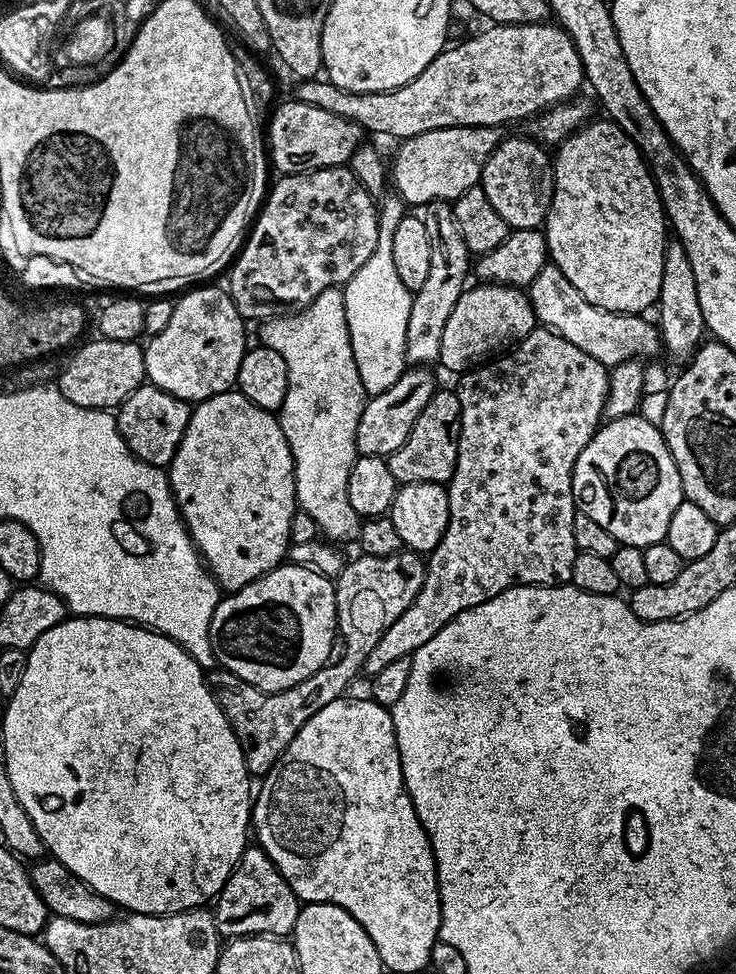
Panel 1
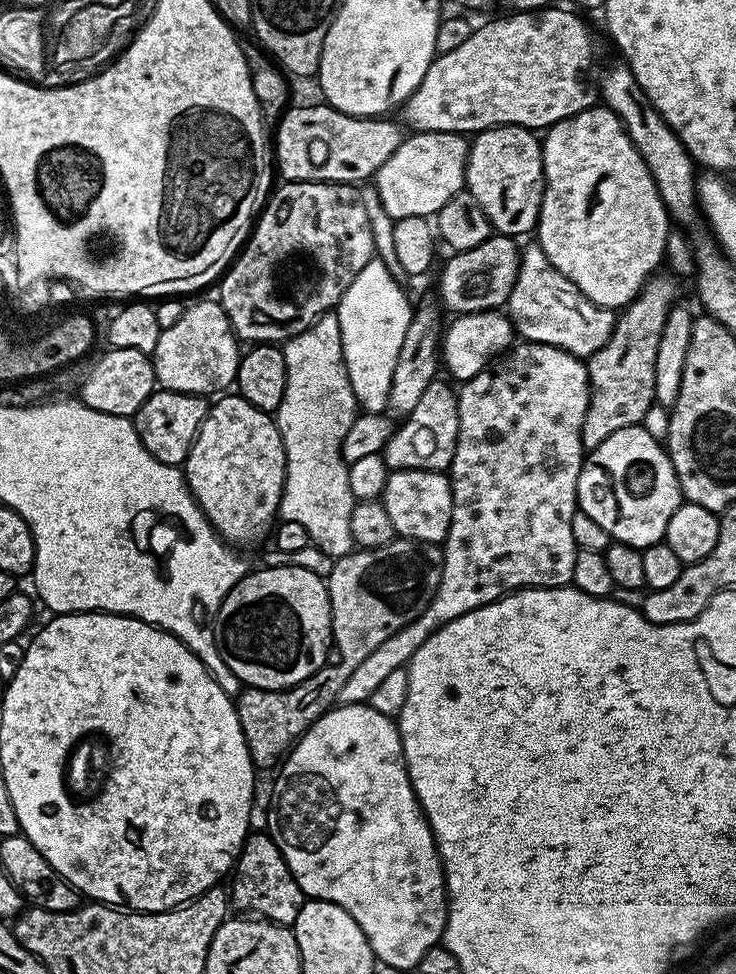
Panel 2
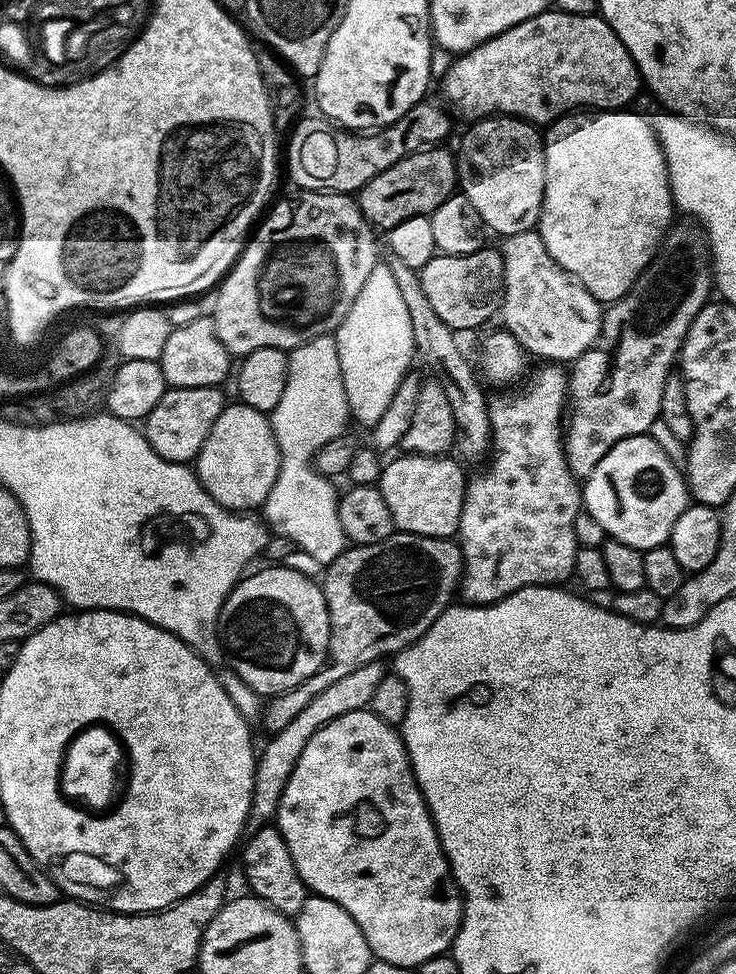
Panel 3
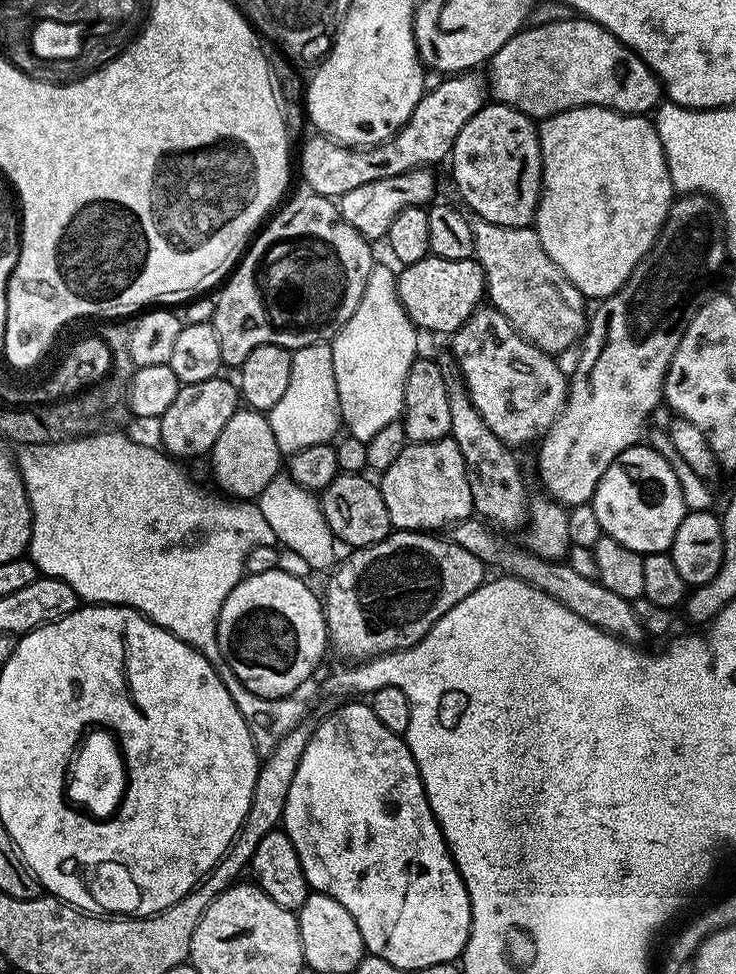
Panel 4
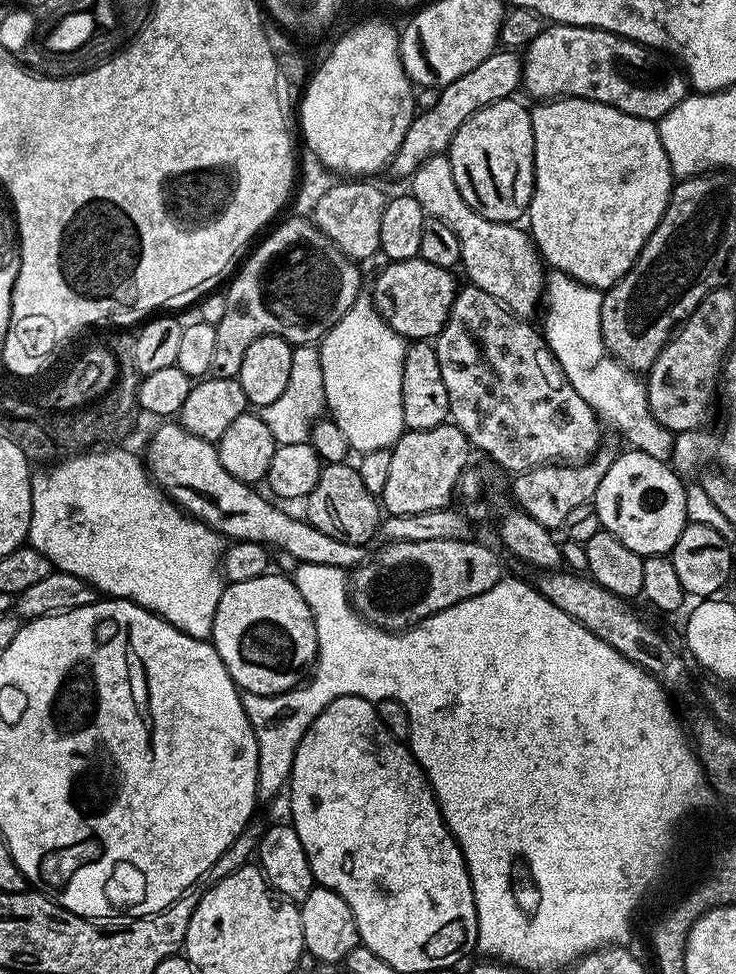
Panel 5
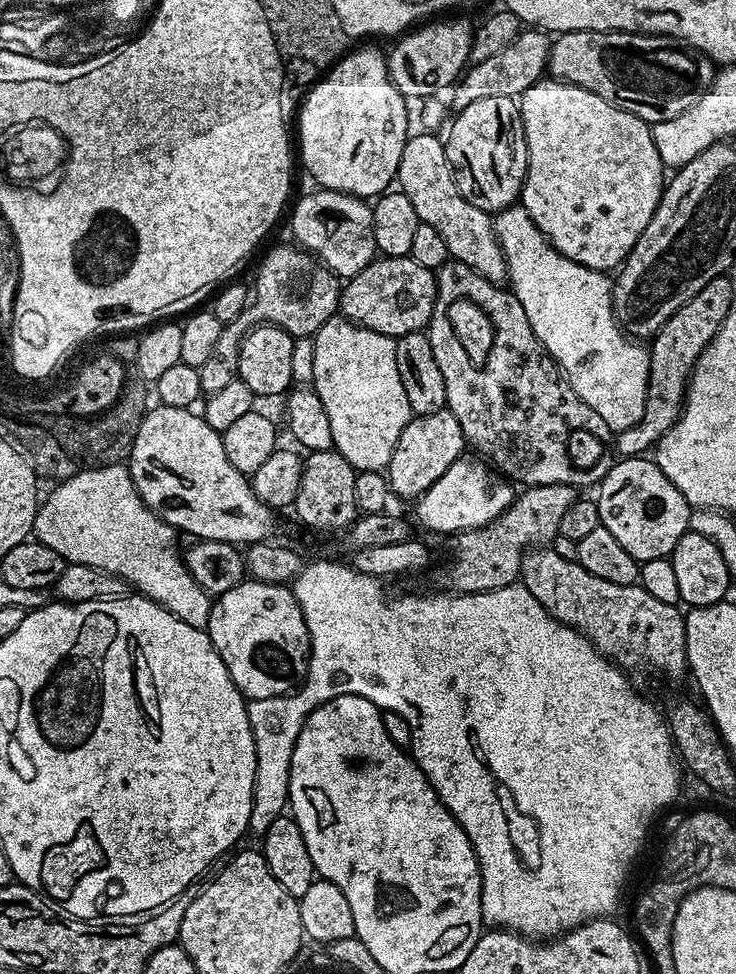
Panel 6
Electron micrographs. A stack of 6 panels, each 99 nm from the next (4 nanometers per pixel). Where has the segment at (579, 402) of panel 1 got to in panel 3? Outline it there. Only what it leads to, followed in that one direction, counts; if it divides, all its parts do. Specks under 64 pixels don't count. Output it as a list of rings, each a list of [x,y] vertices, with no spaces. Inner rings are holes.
[[[544,362],[539,365],[541,368],[527,377],[528,385],[521,392],[513,396],[500,396],[489,399],[488,418],[490,430],[492,431],[492,446],[490,459],[487,461],[488,469],[480,472],[476,477],[469,479],[464,486],[464,501],[462,502],[462,518],[460,519],[460,531],[458,543],[460,553],[464,559],[464,573],[460,576],[458,592],[469,605],[493,604],[502,598],[506,598],[511,592],[517,592],[520,588],[534,588],[537,586],[556,586],[564,579],[572,576],[572,567],[576,557],[577,543],[574,534],[574,518],[582,510],[582,488],[577,477],[573,476],[567,458],[564,457],[564,434],[562,431],[562,417],[566,412],[566,401],[568,398],[568,372],[559,363]],[[375,660],[366,666],[358,666],[358,670],[350,670],[346,678],[338,678],[338,682],[326,686],[322,694],[314,694],[314,698],[310,698],[307,706],[288,725],[282,726],[282,730],[271,733],[267,737],[268,745],[262,750],[259,749],[256,758],[252,808],[248,812],[247,827],[249,829],[265,827],[275,817],[276,807],[280,805],[280,799],[286,790],[286,782],[290,782],[290,774],[294,774],[294,766],[298,758],[302,758],[302,750],[306,750],[306,742],[310,742],[310,738],[314,738],[314,734],[322,730],[322,726],[334,722],[334,718],[347,712],[367,709],[370,698],[378,687],[378,682],[382,682],[386,674],[384,666],[381,661]]]

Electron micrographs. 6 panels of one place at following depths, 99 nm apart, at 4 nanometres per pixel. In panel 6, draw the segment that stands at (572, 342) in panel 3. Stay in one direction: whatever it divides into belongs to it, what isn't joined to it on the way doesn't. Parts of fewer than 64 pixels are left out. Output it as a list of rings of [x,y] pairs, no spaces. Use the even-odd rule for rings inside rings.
[[[436,134],[428,135],[432,136],[409,135],[402,150],[402,162],[396,171],[399,191],[410,198],[420,222],[429,223],[440,232],[451,259],[470,266],[491,284],[503,285],[508,280],[508,263],[496,237],[493,217],[462,198],[452,176],[452,167],[444,149],[445,141],[441,137],[439,140]]]

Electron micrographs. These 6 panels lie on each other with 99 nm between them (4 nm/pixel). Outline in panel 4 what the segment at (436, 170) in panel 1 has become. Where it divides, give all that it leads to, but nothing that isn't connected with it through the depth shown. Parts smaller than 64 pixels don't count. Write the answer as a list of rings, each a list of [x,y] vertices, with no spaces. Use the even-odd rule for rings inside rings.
[[[431,167],[415,168],[406,174],[398,174],[394,178],[382,178],[378,182],[366,182],[366,186],[358,186],[344,196],[339,197],[338,207],[341,218],[358,234],[362,234],[370,242],[383,241],[388,235],[390,222],[402,214],[407,208],[418,208],[433,203],[432,195],[436,192],[436,176]]]

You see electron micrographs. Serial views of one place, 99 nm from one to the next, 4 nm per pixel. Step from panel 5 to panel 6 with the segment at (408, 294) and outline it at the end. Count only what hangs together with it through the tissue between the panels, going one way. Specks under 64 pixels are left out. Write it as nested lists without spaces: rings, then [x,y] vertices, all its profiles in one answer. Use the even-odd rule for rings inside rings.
[[[410,255],[373,258],[357,276],[351,277],[343,285],[340,293],[339,311],[345,320],[361,324],[363,328],[369,328],[378,334],[399,338],[407,332],[423,332],[427,329],[436,305],[437,287],[437,273],[433,269],[426,269],[426,267],[419,265],[418,262],[412,260]]]

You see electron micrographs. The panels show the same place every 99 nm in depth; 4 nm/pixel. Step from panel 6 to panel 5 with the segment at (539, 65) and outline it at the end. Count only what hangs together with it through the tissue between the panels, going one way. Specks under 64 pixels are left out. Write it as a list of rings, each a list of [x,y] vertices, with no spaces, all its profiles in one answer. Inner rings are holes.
[[[497,50],[491,52],[486,62],[478,62],[470,74],[462,74],[462,78],[454,78],[446,87],[439,89],[436,104],[413,116],[412,125],[406,130],[406,138],[402,146],[394,154],[390,165],[390,172],[396,176],[410,178],[418,170],[422,162],[432,156],[447,153],[454,134],[474,115],[479,108],[490,106],[499,100],[507,100],[513,95],[517,87],[521,87],[524,78],[524,66],[521,57],[512,50]]]

